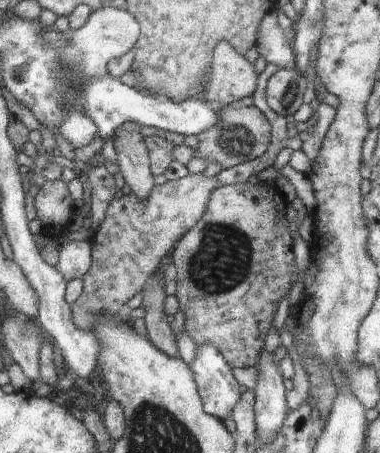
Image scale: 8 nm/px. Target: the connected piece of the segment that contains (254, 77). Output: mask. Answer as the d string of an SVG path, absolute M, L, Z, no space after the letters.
M219 41L213 53L211 73L205 89L197 96L218 107L251 97L257 91L259 74L253 64L234 51L225 41Z

